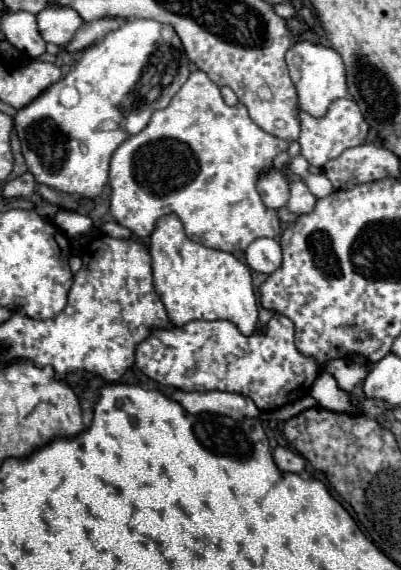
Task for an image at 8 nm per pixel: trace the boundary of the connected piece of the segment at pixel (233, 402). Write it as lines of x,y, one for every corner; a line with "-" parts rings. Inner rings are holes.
174,390
170,394
174,402
180,402
184,410
190,414
220,414
220,416
230,416
230,418
256,418
260,416
260,410
256,404
242,394
230,394
230,392
182,392

